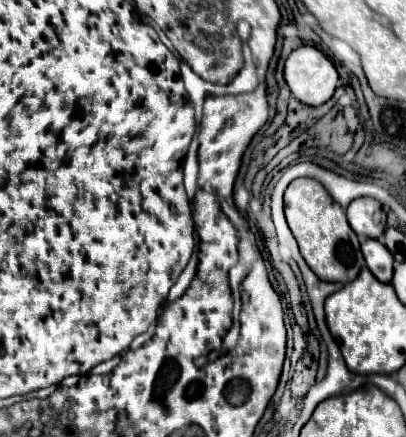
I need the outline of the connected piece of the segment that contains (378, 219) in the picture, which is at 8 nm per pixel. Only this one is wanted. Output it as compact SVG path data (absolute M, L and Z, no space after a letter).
M358 198L348 206L348 222L360 238L380 238L386 230L386 212L374 198Z

